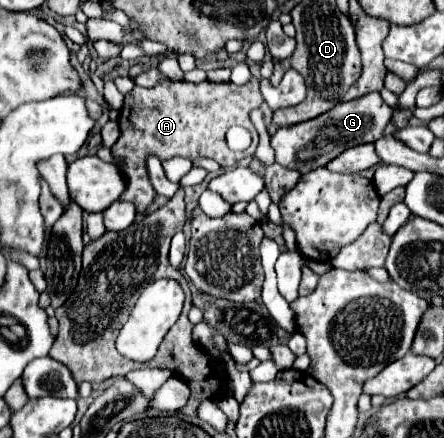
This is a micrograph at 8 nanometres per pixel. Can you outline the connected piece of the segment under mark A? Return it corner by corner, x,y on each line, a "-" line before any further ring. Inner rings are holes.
251,76
251,80
243,86
237,86
233,82
215,84
209,80
199,84
163,80
153,88
135,86
125,96
125,104
119,112
121,136
111,148
115,158
125,160
125,166
121,170
127,178
127,190
121,194
121,200
133,202
137,206
137,212
145,212
145,208
157,196
145,174
145,160
151,154
159,156
161,160
173,156
183,156
189,160
213,158
223,168
233,168
239,160
253,156
259,144
259,134
249,120
249,112
261,104
263,96
259,92
259,80
255,76
-
235,124
251,132
253,142
249,150
243,152
229,150
225,142
225,132

